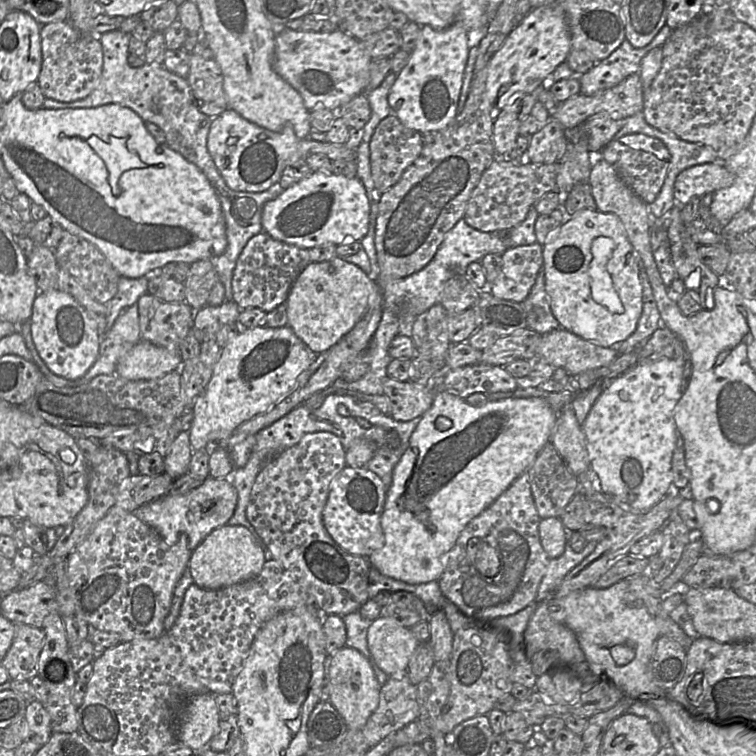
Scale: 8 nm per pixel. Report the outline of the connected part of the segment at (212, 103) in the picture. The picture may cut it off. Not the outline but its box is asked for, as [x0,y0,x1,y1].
[187,54,228,118]

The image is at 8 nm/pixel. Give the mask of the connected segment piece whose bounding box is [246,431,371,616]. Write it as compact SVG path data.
M321 431L306 434L294 446L269 461L254 482L247 506L247 519L267 546L272 560L279 561L291 571L299 583L314 598L314 604L323 616L359 611L369 600L368 577L371 565L368 558L349 553L340 547L324 527L322 513L332 480L346 466L346 450L338 436Z

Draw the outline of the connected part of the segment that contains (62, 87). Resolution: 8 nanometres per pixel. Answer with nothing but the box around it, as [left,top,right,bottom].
[37,20,103,102]

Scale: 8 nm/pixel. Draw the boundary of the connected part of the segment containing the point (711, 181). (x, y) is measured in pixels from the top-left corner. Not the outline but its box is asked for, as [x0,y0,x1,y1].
[674,162,734,205]

